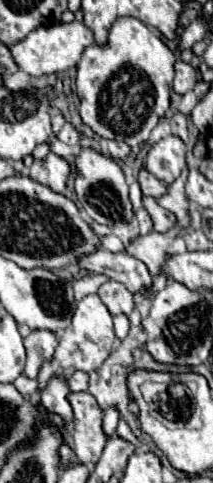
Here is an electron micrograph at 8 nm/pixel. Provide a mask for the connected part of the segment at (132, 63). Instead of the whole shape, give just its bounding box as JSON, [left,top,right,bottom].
[75,17,177,147]

